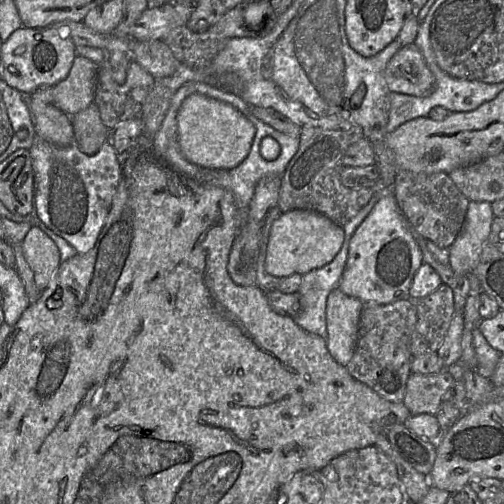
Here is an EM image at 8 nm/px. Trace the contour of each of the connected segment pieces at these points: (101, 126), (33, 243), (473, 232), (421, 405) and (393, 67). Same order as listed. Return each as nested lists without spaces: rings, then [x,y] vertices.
[[[91,103],[71,117],[75,141],[82,152],[93,155],[110,140],[111,130],[101,120],[96,104]]]
[[[33,226],[28,231],[21,245],[36,286],[43,290],[61,263],[59,249],[38,226]]]
[[[470,202],[462,228],[449,248],[449,266],[458,275],[472,274],[491,233],[491,203]]]
[[[448,370],[434,374],[411,373],[403,403],[411,415],[436,416],[444,394],[454,383],[455,379]]]
[[[415,43],[402,47],[388,62],[384,78],[390,92],[426,97],[436,88],[436,79]]]

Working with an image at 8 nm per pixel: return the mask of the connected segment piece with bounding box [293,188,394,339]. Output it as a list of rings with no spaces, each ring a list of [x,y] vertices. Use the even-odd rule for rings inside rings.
[[[393,188],[390,191],[375,191],[375,194],[371,197],[369,202],[357,213],[357,215],[355,215],[351,220],[349,220],[343,226],[344,242],[339,253],[335,256],[335,258],[325,266],[312,270],[302,276],[302,282],[297,292],[299,295],[300,310],[299,313],[295,317],[293,317],[293,320],[305,332],[309,334],[318,335],[324,339],[327,338],[327,325],[326,325],[327,297],[332,290],[334,290],[339,286],[348,259],[350,240],[356,229],[369,215],[375,204],[381,198],[387,195],[394,195]]]

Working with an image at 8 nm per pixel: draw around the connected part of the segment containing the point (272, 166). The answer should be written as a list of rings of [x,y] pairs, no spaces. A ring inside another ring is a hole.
[[[248,113],[245,116],[254,124],[256,132],[249,154],[238,166],[233,168],[204,168],[191,163],[192,165],[204,170],[204,181],[198,182],[224,188],[233,194],[239,213],[242,216],[242,224],[245,222],[245,215],[253,198],[258,182],[267,175],[282,177],[289,162],[296,154],[300,145],[300,138],[290,136],[276,130],[271,125],[255,117],[252,113]],[[267,136],[274,138],[281,147],[279,156],[274,160],[266,160],[261,155],[261,143],[262,140]]]

